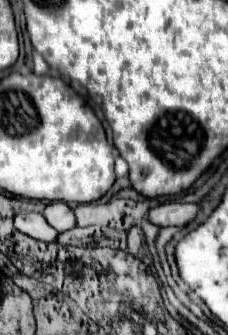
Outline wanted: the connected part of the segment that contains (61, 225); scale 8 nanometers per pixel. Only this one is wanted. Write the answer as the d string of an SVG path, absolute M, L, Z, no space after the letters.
M52 202L46 206L44 216L48 220L50 226L54 226L58 232L66 232L72 230L76 226L76 216L72 212L72 208L64 202Z

